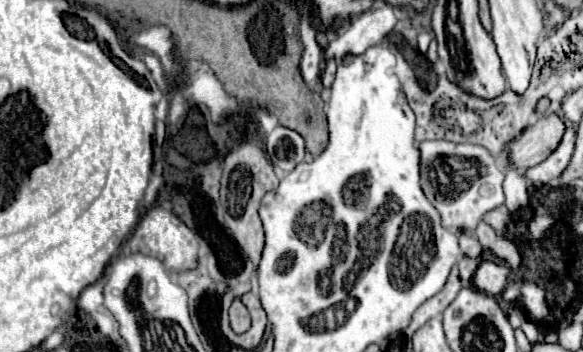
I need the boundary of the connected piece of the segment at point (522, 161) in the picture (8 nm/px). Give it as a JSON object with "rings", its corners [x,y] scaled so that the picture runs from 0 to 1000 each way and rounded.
{"rings":[[[940,324],[940,335],[919,341],[875,409],[875,460],[892,483],[933,460],[957,420],[967,369],[971,352],[957,324]]]}

